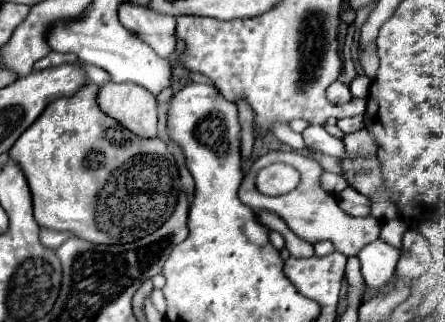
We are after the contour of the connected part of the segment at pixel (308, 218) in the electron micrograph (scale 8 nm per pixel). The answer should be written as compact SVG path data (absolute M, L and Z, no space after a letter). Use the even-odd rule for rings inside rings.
M271 151L263 157L259 157L251 169L247 171L243 183L241 183L241 189L239 189L239 199L249 205L253 211L273 211L277 213L287 225L289 229L299 235L301 239L309 241L309 243L319 243L319 241L331 241L335 245L335 249L347 257L351 255L357 255L367 243L375 241L379 237L379 231L381 231L381 223L375 219L375 217L351 217L347 215L339 205L337 205L337 199L329 193L325 193L321 187L319 187L319 175L323 173L323 167L311 159L311 157L303 157L301 153L297 151ZM273 163L287 163L291 167L295 167L299 173L301 173L301 183L297 185L295 191L287 193L287 195L279 195L279 197L267 197L267 195L261 195L255 187L255 175L261 167L267 167L267 165L273 165Z

